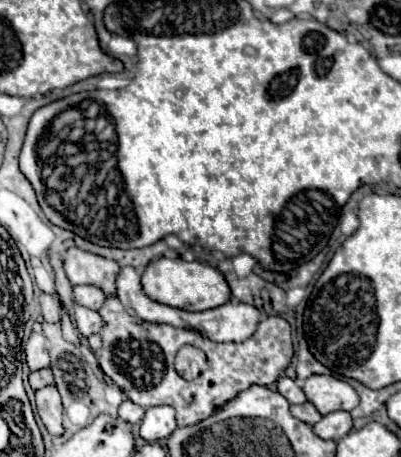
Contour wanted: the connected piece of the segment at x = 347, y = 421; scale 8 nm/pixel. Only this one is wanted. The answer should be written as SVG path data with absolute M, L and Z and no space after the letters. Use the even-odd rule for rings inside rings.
M335 411L325 415L319 423L313 425L313 433L321 439L341 439L353 429L353 419L347 411Z

